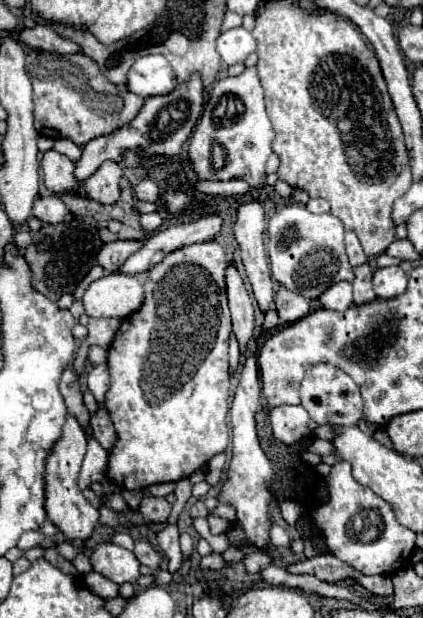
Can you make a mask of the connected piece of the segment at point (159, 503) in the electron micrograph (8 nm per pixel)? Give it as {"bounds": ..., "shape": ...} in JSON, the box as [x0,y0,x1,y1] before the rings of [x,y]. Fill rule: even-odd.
{"bounds":[139,498,171,522],"shape":[[[143,498],[139,512],[145,516],[145,522],[163,522],[171,514],[171,504],[167,498]]]}

